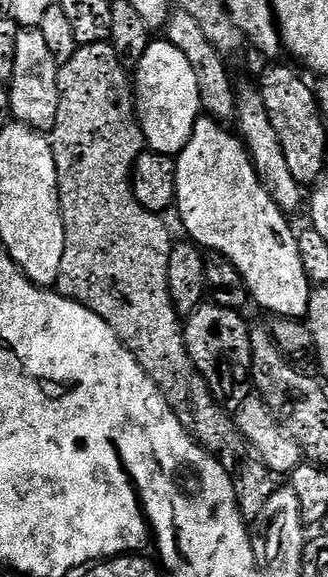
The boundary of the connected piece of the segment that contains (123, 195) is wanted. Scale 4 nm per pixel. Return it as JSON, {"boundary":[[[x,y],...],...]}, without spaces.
{"boundary":[[[91,41],[78,47],[75,55],[71,55],[71,59],[60,62],[57,78],[59,79],[59,115],[55,119],[55,127],[51,131],[51,144],[55,155],[55,167],[57,168],[57,194],[59,195],[61,218],[65,228],[65,246],[63,247],[61,274],[58,275],[55,284],[56,292],[61,293],[65,297],[70,297],[73,301],[78,301],[79,304],[91,311],[95,311],[95,315],[99,315],[99,319],[103,319],[108,323],[111,331],[115,331],[117,338],[131,351],[131,355],[135,355],[139,367],[143,367],[143,371],[147,371],[149,378],[161,388],[162,395],[167,399],[167,403],[171,407],[171,411],[179,419],[179,423],[183,423],[185,430],[193,434],[193,440],[197,444],[202,445],[210,455],[216,457],[217,462],[232,477],[235,495],[237,496],[237,505],[241,508],[241,516],[246,519],[255,519],[259,515],[259,511],[263,511],[263,505],[267,503],[267,499],[274,491],[274,474],[269,472],[265,464],[251,456],[249,442],[237,430],[236,420],[218,405],[217,400],[211,395],[209,385],[203,379],[203,375],[195,367],[195,363],[185,346],[182,322],[179,320],[175,307],[171,303],[169,288],[167,287],[167,259],[171,259],[171,251],[175,244],[174,238],[169,238],[169,229],[161,222],[164,220],[158,214],[139,207],[139,203],[133,198],[133,183],[131,180],[133,160],[146,148],[146,143],[145,136],[141,130],[141,123],[137,119],[135,89],[131,84],[130,74],[121,66],[112,45],[108,41]]]}

